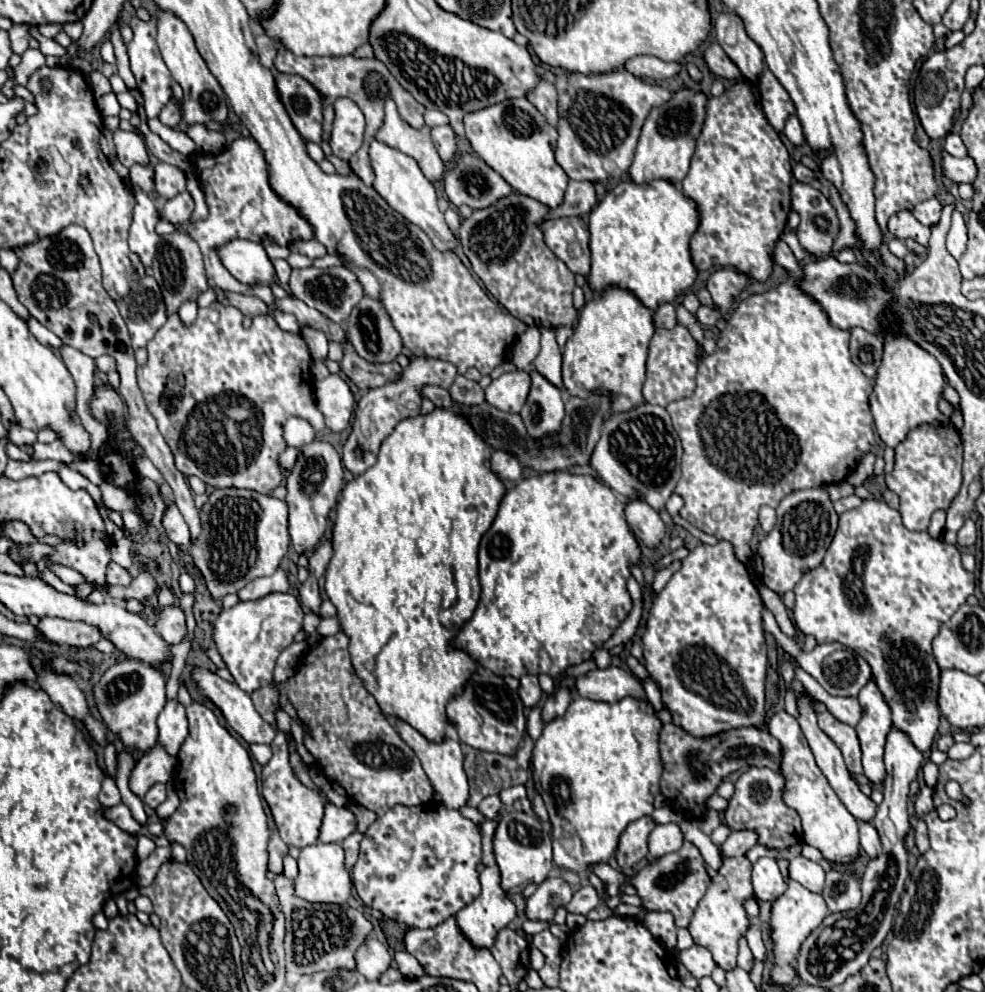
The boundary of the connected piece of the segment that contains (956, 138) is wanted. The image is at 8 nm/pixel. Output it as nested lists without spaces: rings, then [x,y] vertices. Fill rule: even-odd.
[[[948,133],[948,135],[946,135],[946,139],[944,139],[944,149],[946,149],[950,155],[954,155],[954,157],[964,157],[964,155],[966,155],[966,147],[964,147],[960,135],[956,135],[956,133]]]

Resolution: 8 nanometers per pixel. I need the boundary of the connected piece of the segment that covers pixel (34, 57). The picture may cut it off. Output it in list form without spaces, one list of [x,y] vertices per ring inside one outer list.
[[[28,49],[21,56],[21,62],[14,67],[18,85],[26,85],[26,79],[36,72],[40,67],[45,65],[46,57],[42,55],[40,49]]]

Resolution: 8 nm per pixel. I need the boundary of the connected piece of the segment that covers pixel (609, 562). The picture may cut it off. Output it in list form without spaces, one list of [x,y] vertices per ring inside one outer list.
[[[552,471],[552,473],[524,479],[514,489],[506,491],[492,527],[484,533],[484,537],[480,541],[478,561],[480,561],[482,597],[480,597],[480,603],[478,603],[474,615],[462,625],[460,633],[452,639],[452,647],[466,651],[478,665],[490,669],[492,673],[496,673],[500,677],[520,679],[522,675],[550,675],[552,679],[558,679],[568,667],[578,665],[584,659],[590,659],[592,651],[596,647],[602,647],[612,637],[614,629],[628,615],[628,611],[632,609],[632,599],[626,589],[626,579],[630,575],[628,561],[638,563],[638,559],[640,559],[640,547],[624,519],[624,503],[620,503],[618,497],[614,495],[614,491],[610,487],[606,487],[602,481],[596,481],[590,475],[572,475],[568,471]]]

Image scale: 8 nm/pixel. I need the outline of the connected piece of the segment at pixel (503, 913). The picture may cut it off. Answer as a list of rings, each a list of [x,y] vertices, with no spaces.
[[[486,819],[480,825],[480,833],[482,833],[482,863],[484,863],[484,871],[480,873],[480,885],[482,891],[480,895],[468,903],[458,915],[458,927],[460,931],[476,945],[476,947],[492,947],[496,933],[506,927],[514,917],[516,917],[516,907],[514,903],[508,899],[508,895],[502,891],[500,887],[500,875],[498,875],[498,865],[494,863],[494,851],[492,851],[492,839],[494,839],[494,827],[498,827],[498,819]]]

